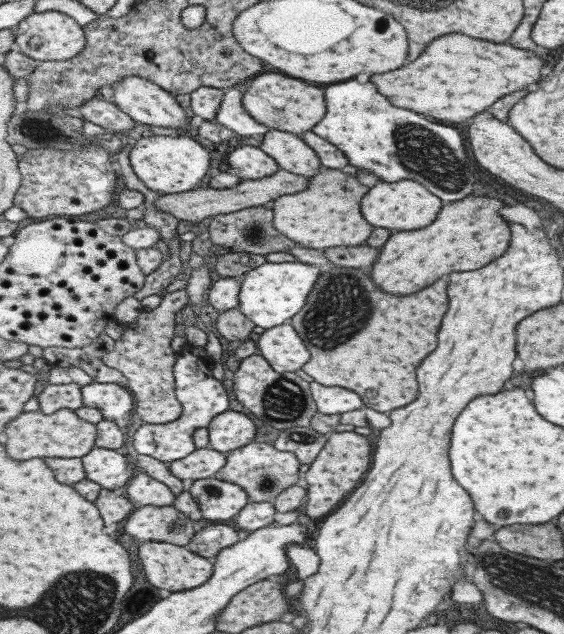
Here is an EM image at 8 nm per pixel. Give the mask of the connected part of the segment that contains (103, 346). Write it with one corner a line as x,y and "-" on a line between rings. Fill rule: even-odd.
104,332
82,348
48,347
42,349
43,365
46,367
78,367
81,368
94,383
119,384
125,386
125,378
112,368
108,368
102,358
111,352
114,341

